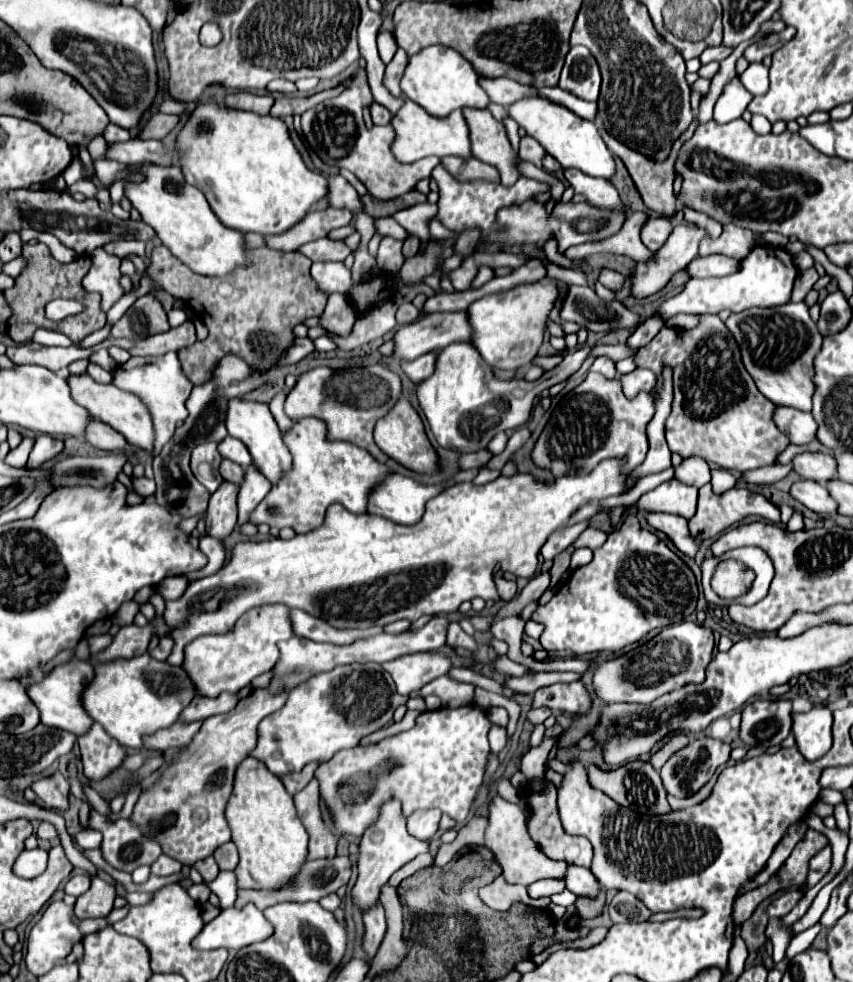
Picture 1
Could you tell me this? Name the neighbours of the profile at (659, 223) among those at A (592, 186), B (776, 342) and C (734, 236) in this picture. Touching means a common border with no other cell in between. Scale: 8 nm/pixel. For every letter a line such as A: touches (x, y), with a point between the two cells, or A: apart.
A: apart
B: apart
C: apart

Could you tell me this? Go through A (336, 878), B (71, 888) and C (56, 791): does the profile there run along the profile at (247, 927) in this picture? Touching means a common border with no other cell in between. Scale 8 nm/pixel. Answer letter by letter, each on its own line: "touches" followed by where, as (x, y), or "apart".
A: touches (249, 903)
B: apart
C: apart

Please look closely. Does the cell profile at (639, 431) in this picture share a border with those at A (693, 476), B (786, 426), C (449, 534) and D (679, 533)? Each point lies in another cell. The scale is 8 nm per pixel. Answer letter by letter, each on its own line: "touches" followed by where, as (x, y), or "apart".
A: apart
B: apart
C: touches (607, 458)
D: apart

